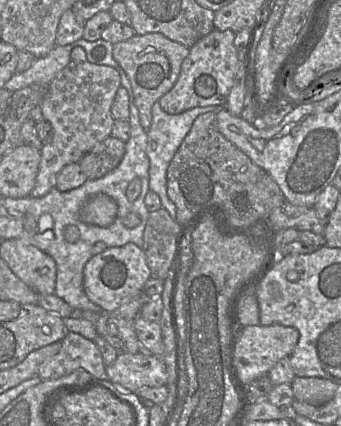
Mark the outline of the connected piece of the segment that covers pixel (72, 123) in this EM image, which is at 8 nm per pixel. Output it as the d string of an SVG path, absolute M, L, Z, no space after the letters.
M82 47L72 50L69 63L50 81L39 105L43 118L52 126L53 137L40 150L38 174L29 196L45 196L55 187L55 179L63 167L79 163L85 154L111 136L115 121L111 107L120 86L120 76L114 68L88 62Z

